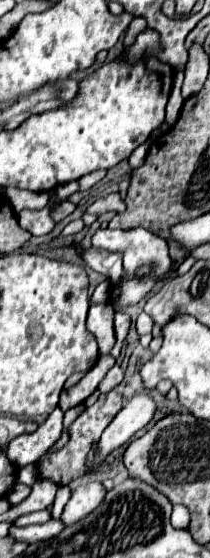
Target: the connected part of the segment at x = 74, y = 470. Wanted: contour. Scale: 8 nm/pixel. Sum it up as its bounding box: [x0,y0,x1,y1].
[40,391,122,485]

